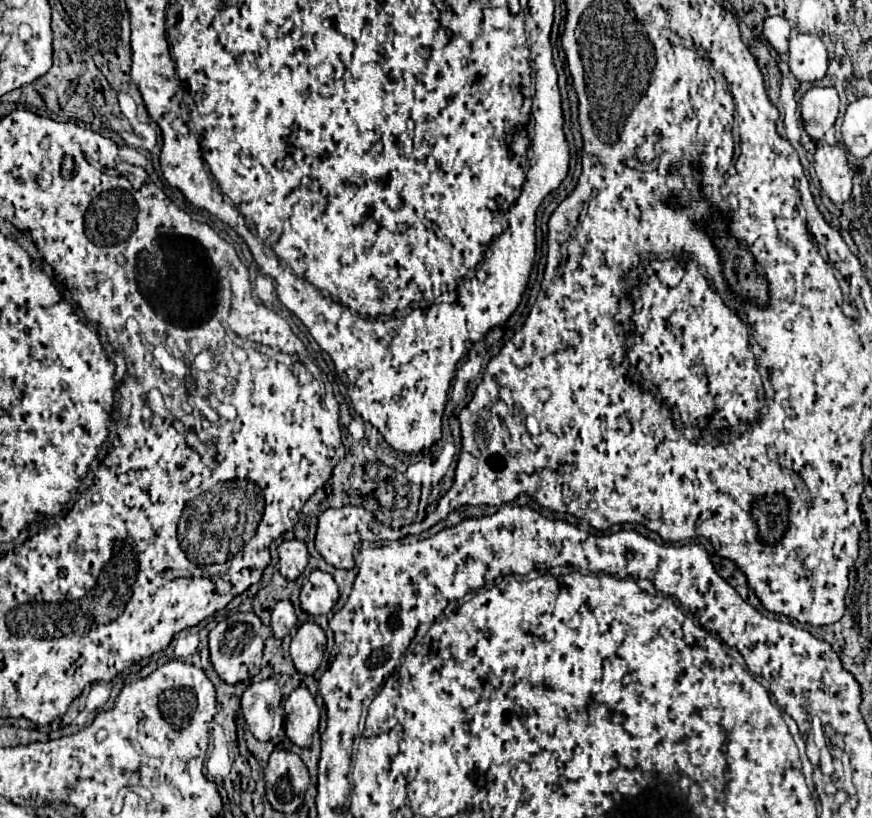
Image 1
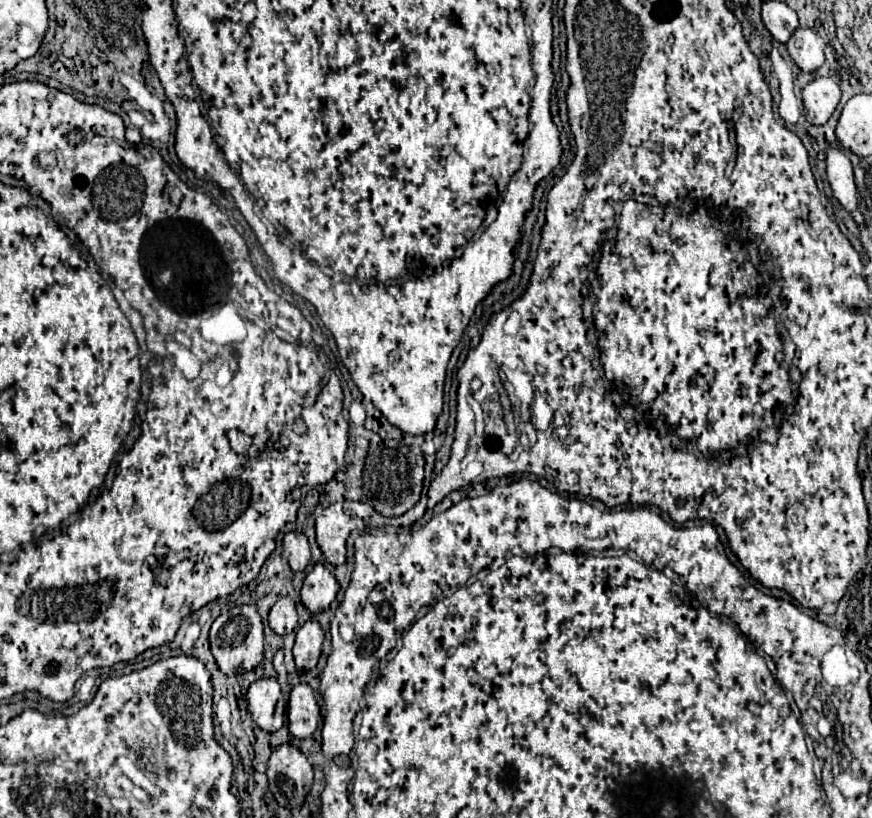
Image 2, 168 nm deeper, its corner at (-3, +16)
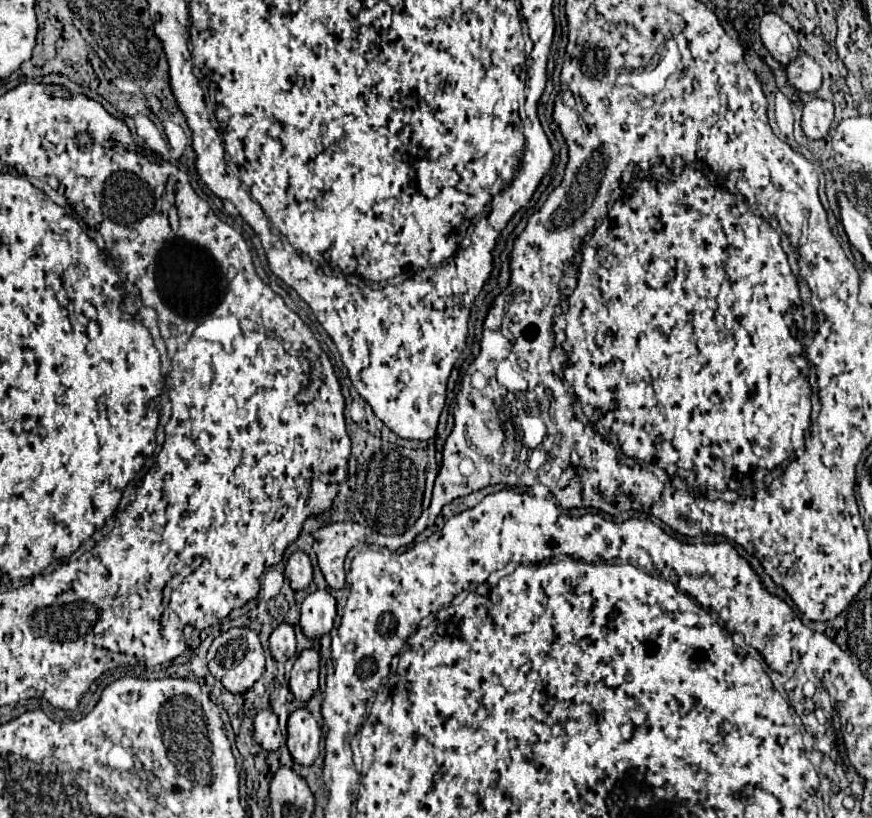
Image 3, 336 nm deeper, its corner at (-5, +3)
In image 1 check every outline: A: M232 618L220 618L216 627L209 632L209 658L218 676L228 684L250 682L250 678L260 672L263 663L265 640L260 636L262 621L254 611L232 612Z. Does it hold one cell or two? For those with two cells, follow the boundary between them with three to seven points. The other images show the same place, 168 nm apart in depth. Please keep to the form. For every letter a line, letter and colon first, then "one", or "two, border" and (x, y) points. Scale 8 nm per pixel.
A: one

